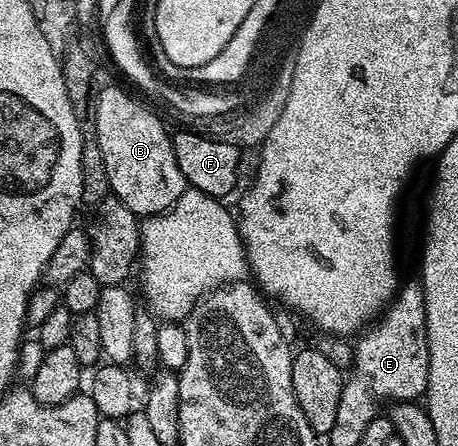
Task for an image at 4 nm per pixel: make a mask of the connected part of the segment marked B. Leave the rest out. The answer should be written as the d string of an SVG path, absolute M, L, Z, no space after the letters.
M107 86L101 90L99 98L96 102L97 108L97 140L102 148L103 161L106 164L106 174L109 175L109 186L111 188L111 195L115 199L120 200L127 206L135 216L147 218L149 216L156 216L159 212L165 212L168 208L174 206L174 202L178 202L178 198L182 198L186 187L186 181L182 170L178 170L178 158L174 158L174 146L172 145L172 138L169 129L164 129L164 124L147 108L144 104L139 104L134 97L128 92L123 92L120 88L114 86Z

